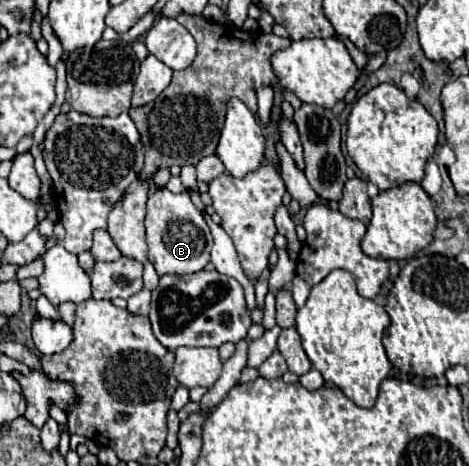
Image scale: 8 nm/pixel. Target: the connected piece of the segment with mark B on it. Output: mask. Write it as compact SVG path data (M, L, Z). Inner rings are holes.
M156 188L148 198L148 214L144 226L148 262L156 268L158 276L192 274L204 270L204 266L208 264L212 250L212 234L186 192L174 194L168 188Z

